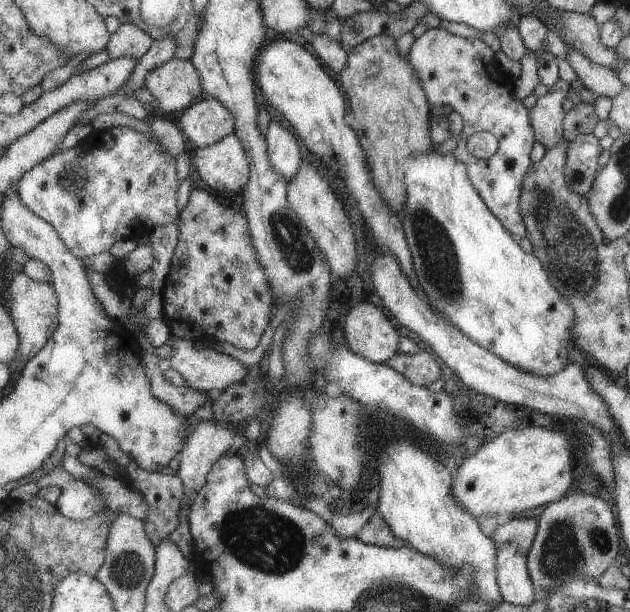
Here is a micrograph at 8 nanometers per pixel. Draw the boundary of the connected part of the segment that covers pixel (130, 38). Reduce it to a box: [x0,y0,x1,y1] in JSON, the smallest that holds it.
[105,23,152,59]

